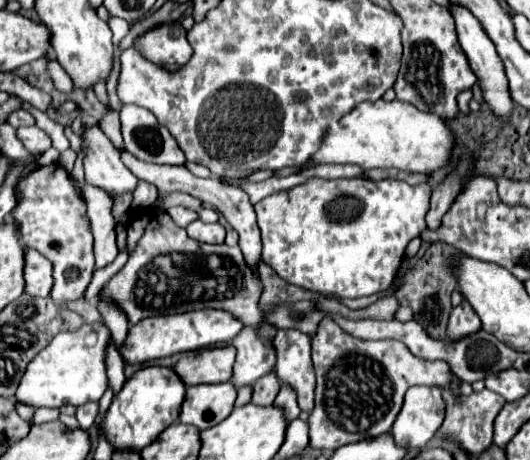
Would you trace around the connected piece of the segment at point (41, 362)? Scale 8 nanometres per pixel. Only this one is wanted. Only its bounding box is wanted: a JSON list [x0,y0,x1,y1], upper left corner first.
[16,319,110,407]

